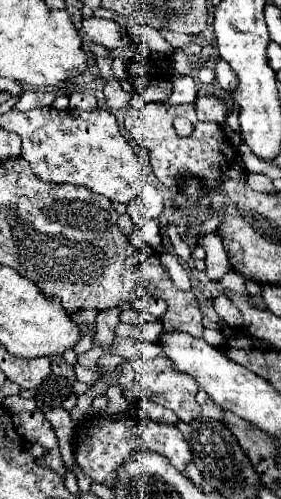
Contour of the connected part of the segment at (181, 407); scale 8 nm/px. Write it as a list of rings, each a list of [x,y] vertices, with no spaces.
[[[166,355],[156,357],[156,359],[132,359],[120,365],[122,367],[122,375],[114,379],[114,383],[118,383],[122,387],[122,393],[128,401],[138,399],[138,401],[154,401],[160,403],[168,409],[172,409],[178,419],[182,421],[190,421],[196,419],[200,415],[200,405],[196,403],[196,393],[198,393],[198,383],[192,375],[182,373],[178,369],[174,369],[174,363],[166,359]]]

